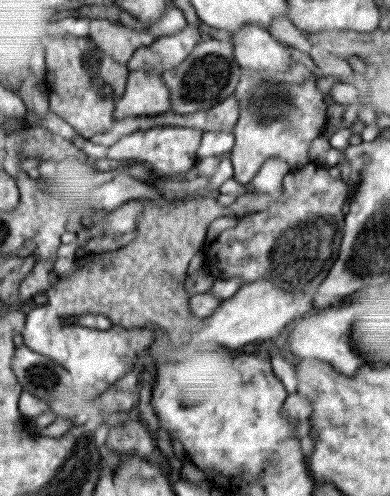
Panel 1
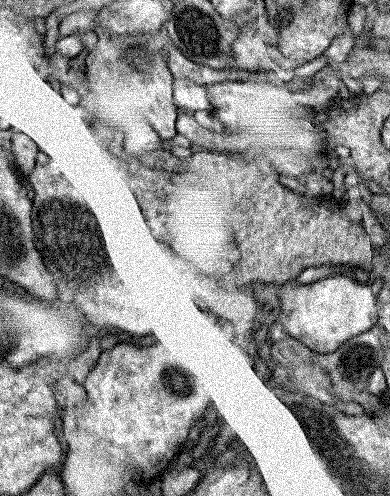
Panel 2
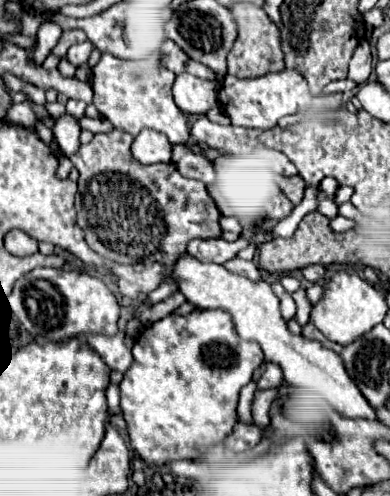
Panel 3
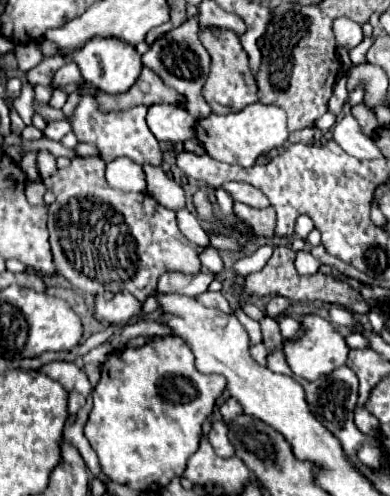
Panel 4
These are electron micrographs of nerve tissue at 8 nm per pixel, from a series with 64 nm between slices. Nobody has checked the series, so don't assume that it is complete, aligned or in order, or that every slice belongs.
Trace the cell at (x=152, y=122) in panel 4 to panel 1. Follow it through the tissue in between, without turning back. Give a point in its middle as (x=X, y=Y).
(x=213, y=145)

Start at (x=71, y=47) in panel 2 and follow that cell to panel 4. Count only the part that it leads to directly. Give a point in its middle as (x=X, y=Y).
(x=70, y=75)

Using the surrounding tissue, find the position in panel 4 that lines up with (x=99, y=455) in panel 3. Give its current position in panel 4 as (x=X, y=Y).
(x=59, y=480)

